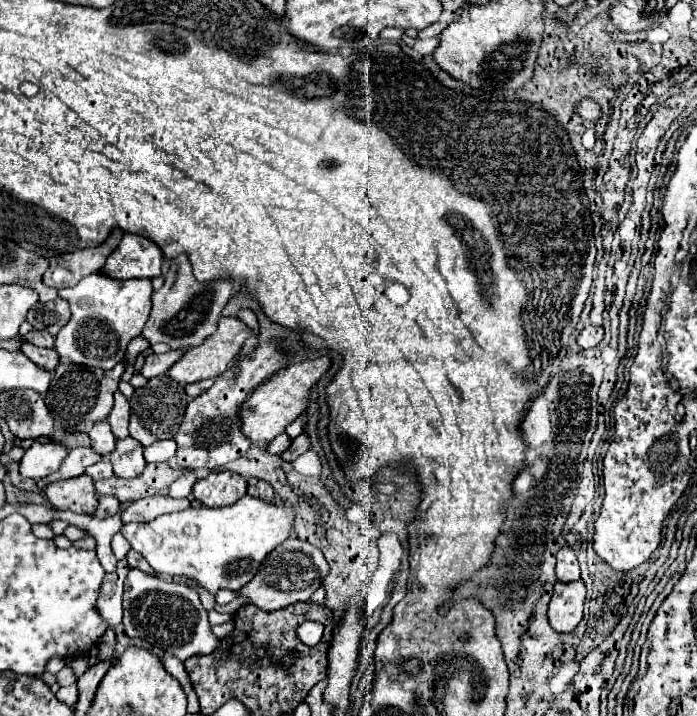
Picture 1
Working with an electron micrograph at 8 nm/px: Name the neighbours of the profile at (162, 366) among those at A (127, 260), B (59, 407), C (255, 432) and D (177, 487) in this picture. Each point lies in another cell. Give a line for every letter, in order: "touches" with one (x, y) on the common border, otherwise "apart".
A: apart
B: apart
C: apart
D: apart

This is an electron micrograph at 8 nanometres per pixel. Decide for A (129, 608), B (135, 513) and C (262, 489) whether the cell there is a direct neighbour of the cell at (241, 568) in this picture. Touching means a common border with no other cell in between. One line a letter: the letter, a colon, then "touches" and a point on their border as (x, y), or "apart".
A: touches (162, 576)
B: touches (157, 517)
C: touches (260, 499)

